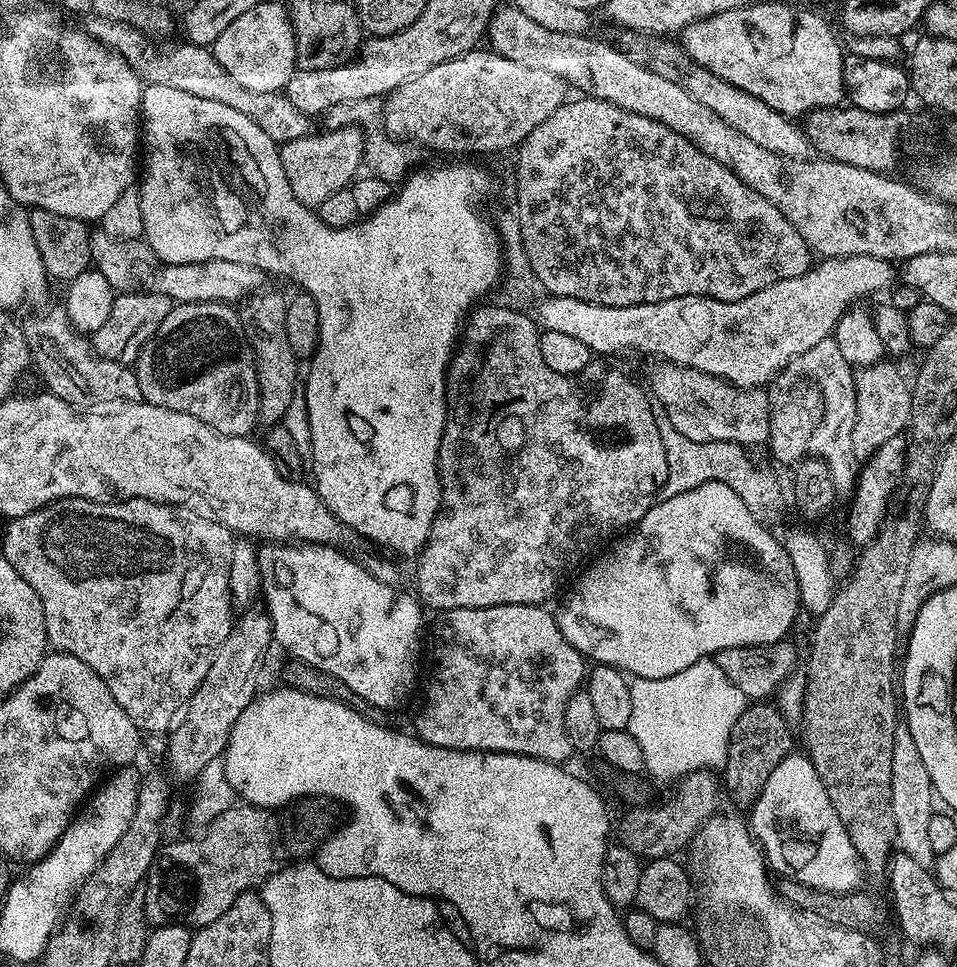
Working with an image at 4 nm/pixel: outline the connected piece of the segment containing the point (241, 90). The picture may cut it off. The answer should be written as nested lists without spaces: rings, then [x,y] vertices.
[[[92,18],[87,24],[87,35],[126,58],[128,65],[140,75],[145,85],[171,86],[173,90],[186,90],[186,94],[194,94],[194,98],[222,102],[222,106],[230,106],[246,114],[246,118],[255,122],[277,146],[294,142],[294,138],[302,138],[313,131],[313,121],[302,110],[298,110],[298,106],[294,106],[283,91],[246,90],[246,86],[239,85],[234,78],[230,78],[230,74],[226,74],[226,70],[222,70],[222,66],[218,66],[208,48],[199,48],[187,42],[180,42],[177,48],[156,48],[151,35],[145,34],[139,27],[131,28],[124,20]]]

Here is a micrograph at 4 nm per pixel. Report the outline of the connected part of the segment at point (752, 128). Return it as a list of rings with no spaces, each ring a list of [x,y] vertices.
[[[692,66],[692,69],[682,77],[682,83],[691,96],[702,102],[702,106],[710,106],[710,110],[714,110],[714,114],[718,114],[722,122],[734,126],[738,134],[746,134],[746,138],[758,142],[758,146],[763,146],[774,154],[782,154],[786,158],[803,160],[809,155],[810,145],[803,127],[789,117],[783,116],[778,110],[766,106],[762,98],[754,98],[754,94],[746,94],[746,90],[738,90],[738,86],[718,78],[718,74],[699,66]]]

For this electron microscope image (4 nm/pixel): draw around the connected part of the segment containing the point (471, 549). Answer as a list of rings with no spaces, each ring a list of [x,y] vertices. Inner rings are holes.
[[[477,307],[463,325],[462,339],[453,355],[452,364],[448,367],[448,421],[436,463],[440,468],[440,509],[434,518],[428,540],[418,553],[420,561],[416,564],[415,591],[429,609],[485,608],[511,604],[547,605],[547,600],[563,586],[564,579],[603,540],[611,541],[617,534],[639,523],[657,502],[668,477],[666,446],[660,433],[662,424],[661,421],[656,421],[657,409],[645,389],[644,393],[622,369],[611,368],[608,365],[611,363],[608,362],[590,363],[575,376],[563,376],[550,370],[550,366],[546,366],[542,359],[541,329],[531,315],[523,316],[512,308],[484,307]]]

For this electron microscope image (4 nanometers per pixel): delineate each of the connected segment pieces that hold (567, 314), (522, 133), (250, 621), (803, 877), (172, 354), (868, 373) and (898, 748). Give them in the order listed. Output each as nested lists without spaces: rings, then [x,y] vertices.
[[[862,254],[861,256],[830,256],[821,259],[815,266],[809,268],[806,274],[802,274],[798,278],[786,278],[782,282],[774,282],[774,286],[766,286],[741,300],[715,300],[709,296],[683,296],[682,298],[666,298],[662,302],[639,304],[638,306],[598,306],[594,302],[582,302],[578,298],[566,298],[565,296],[548,294],[543,297],[545,300],[537,306],[535,315],[538,317],[538,324],[541,329],[559,330],[561,334],[573,335],[574,338],[580,339],[581,342],[586,342],[586,346],[593,354],[600,355],[601,352],[604,355],[601,357],[604,358],[612,358],[608,356],[616,356],[619,352],[637,352],[640,356],[657,356],[655,359],[660,362],[677,364],[683,368],[693,368],[702,374],[714,374],[739,388],[764,388],[771,385],[772,379],[787,364],[794,362],[794,358],[798,358],[798,354],[806,354],[806,350],[810,350],[810,346],[818,346],[818,342],[829,339],[835,333],[836,324],[842,318],[842,314],[857,302],[863,301],[860,300],[863,296],[872,296],[875,292],[885,291],[884,293],[887,293],[897,283],[897,280],[898,272],[894,267],[893,261],[874,258],[870,254]]]
[[[473,50],[458,58],[438,62],[438,66],[430,66],[430,70],[426,70],[426,74],[406,82],[406,86],[402,86],[398,91],[391,93],[386,100],[388,105],[385,103],[382,108],[382,120],[387,131],[399,141],[411,142],[416,146],[425,144],[426,147],[433,148],[436,152],[500,152],[503,148],[515,149],[527,138],[530,130],[534,130],[534,126],[542,126],[542,122],[546,122],[546,118],[550,118],[550,114],[554,114],[554,110],[558,110],[566,103],[566,97],[569,95],[567,92],[570,92],[569,85],[565,84],[562,78],[550,74],[550,70],[534,70],[530,66],[521,66],[518,62],[510,62],[510,58],[502,58],[502,54],[497,52],[480,51]]]
[[[267,611],[250,612],[244,620],[239,619],[233,625],[232,633],[226,638],[226,642],[222,642],[213,664],[210,665],[210,670],[206,670],[206,678],[202,678],[198,690],[189,698],[182,713],[182,719],[171,729],[167,737],[166,763],[168,762],[169,770],[178,779],[188,780],[188,782],[195,781],[199,773],[205,770],[210,762],[223,757],[224,747],[230,738],[230,730],[234,730],[234,722],[238,722],[242,710],[246,710],[246,706],[250,706],[258,695],[258,689],[261,687],[259,686],[260,671],[265,671],[267,652],[273,644],[272,619],[268,617]]]
[[[789,754],[774,766],[766,786],[762,786],[762,794],[751,805],[752,820],[750,827],[757,844],[764,852],[768,867],[777,877],[793,880],[795,884],[805,884],[807,888],[816,888],[820,892],[854,892],[861,887],[866,877],[864,863],[860,861],[858,850],[854,850],[854,842],[850,842],[850,834],[842,826],[842,818],[838,818],[838,810],[830,803],[830,794],[826,794],[826,786],[822,786],[822,778],[818,778],[818,770],[810,762],[806,754]]]
[[[176,304],[162,318],[162,326],[146,342],[134,365],[140,395],[147,403],[166,410],[178,410],[206,422],[218,434],[251,437],[260,418],[260,387],[256,377],[256,355],[240,321],[240,313],[230,304]]]
[[[883,359],[855,373],[854,454],[860,462],[868,461],[880,446],[890,442],[890,438],[901,435],[912,419],[912,390],[909,381],[904,381],[903,374],[888,363],[887,359]]]
[[[907,726],[897,727],[894,734],[894,758],[891,762],[891,805],[894,811],[896,839],[899,851],[908,855],[923,868],[935,865],[935,853],[929,841],[930,820],[936,811],[935,789],[930,782],[928,767],[922,762],[914,738]]]

